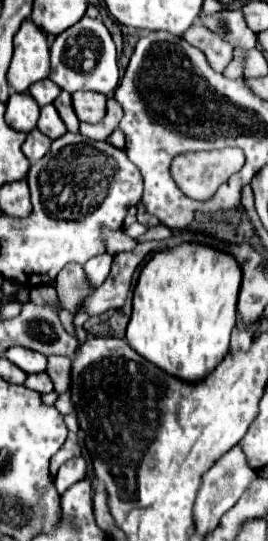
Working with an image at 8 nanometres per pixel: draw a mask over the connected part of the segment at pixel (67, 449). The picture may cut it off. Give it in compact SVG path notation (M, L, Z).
M70 435L70 437L66 439L66 443L62 445L62 449L50 459L50 475L52 475L52 479L56 477L58 467L60 467L62 463L66 463L68 459L74 459L74 457L80 457L80 447L76 445L74 435Z

